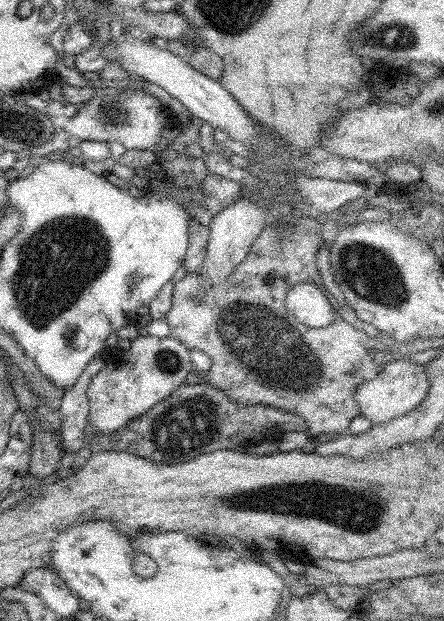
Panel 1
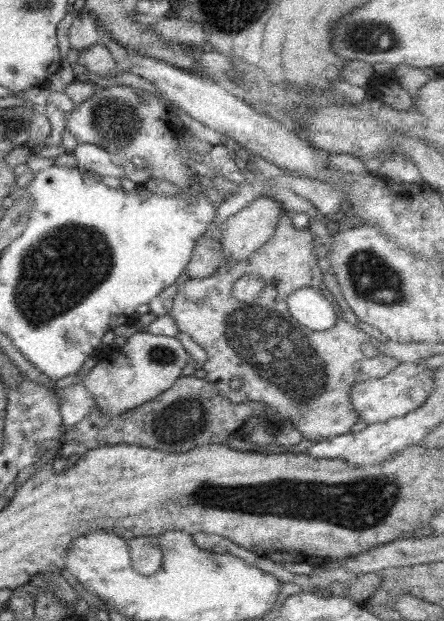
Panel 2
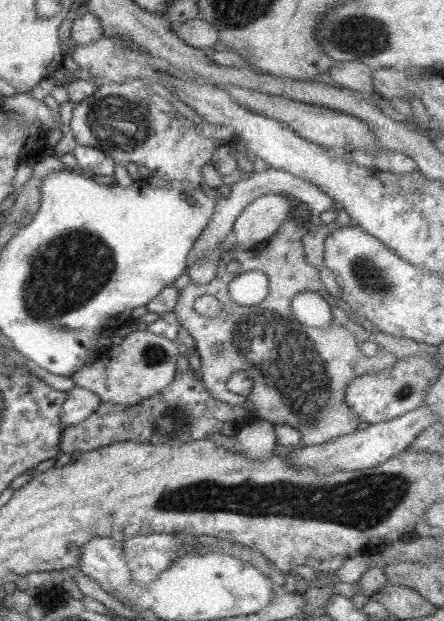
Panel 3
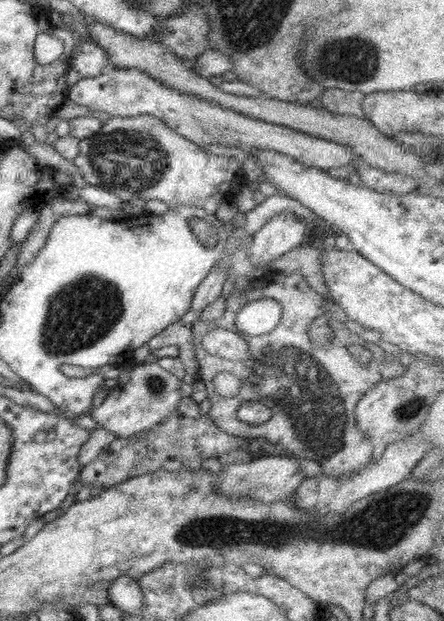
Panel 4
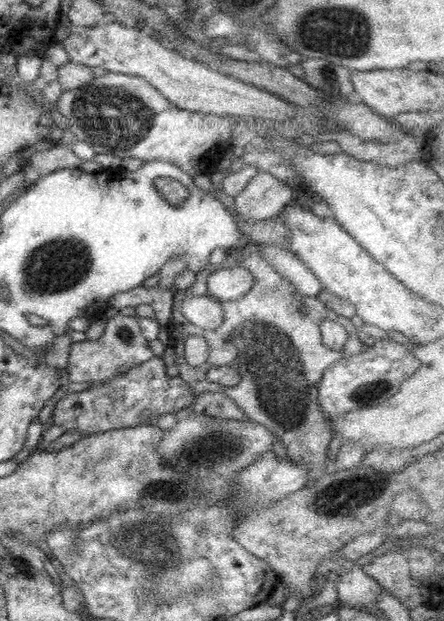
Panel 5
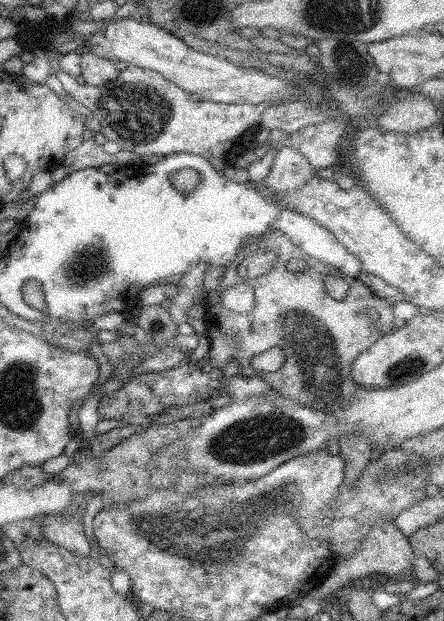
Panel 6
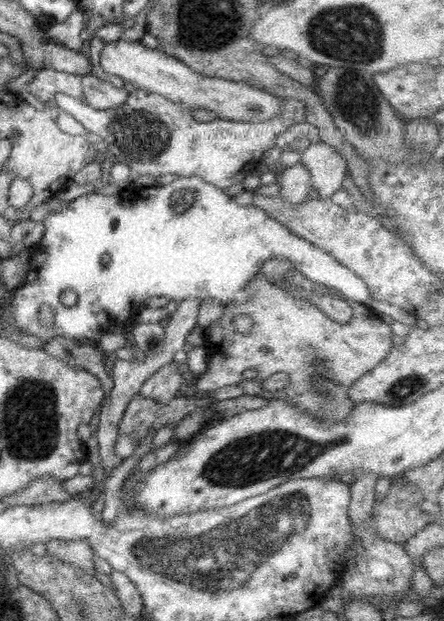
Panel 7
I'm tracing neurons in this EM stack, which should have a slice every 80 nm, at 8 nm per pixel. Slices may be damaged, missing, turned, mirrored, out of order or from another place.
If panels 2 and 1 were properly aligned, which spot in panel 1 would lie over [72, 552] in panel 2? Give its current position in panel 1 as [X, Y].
[67, 554]

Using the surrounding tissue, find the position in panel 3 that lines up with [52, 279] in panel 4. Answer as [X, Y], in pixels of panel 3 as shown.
[45, 239]

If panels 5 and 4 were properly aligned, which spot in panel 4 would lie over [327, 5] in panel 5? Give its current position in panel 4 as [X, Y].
[333, 33]

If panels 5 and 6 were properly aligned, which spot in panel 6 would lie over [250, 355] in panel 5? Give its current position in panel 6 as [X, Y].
[287, 338]

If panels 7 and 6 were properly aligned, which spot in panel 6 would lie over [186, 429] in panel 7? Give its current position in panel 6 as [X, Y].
[191, 404]

